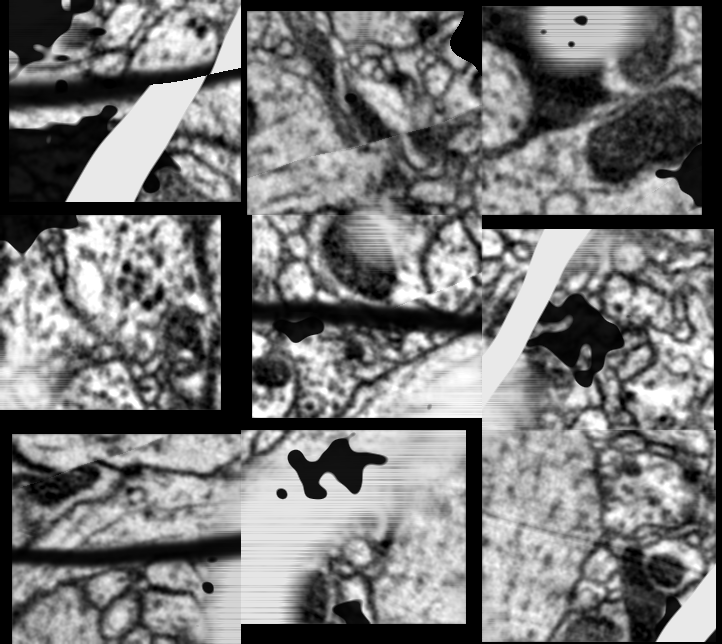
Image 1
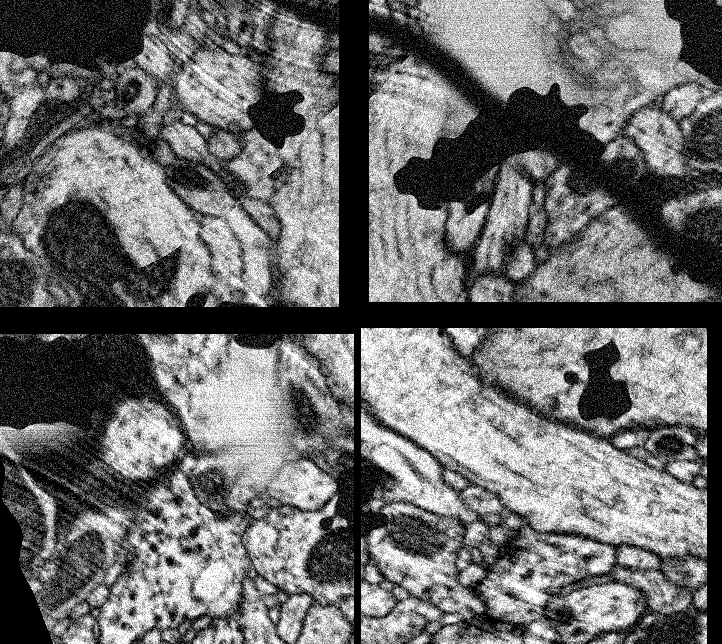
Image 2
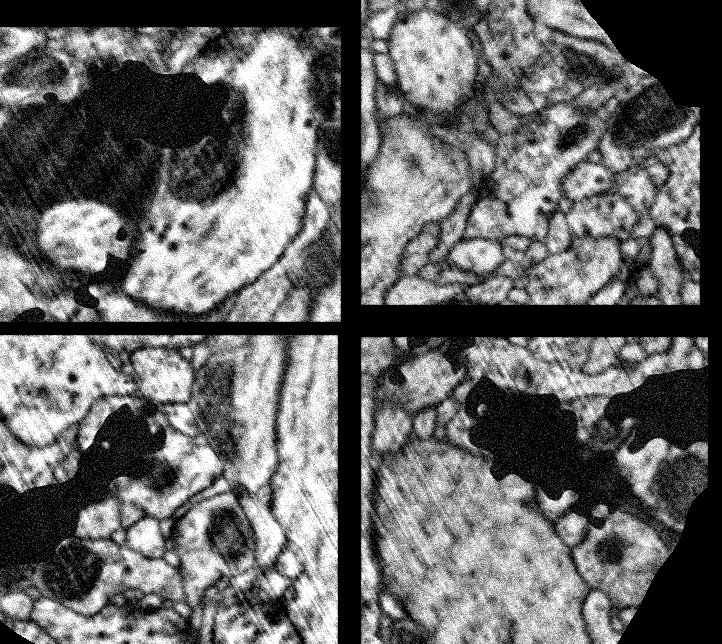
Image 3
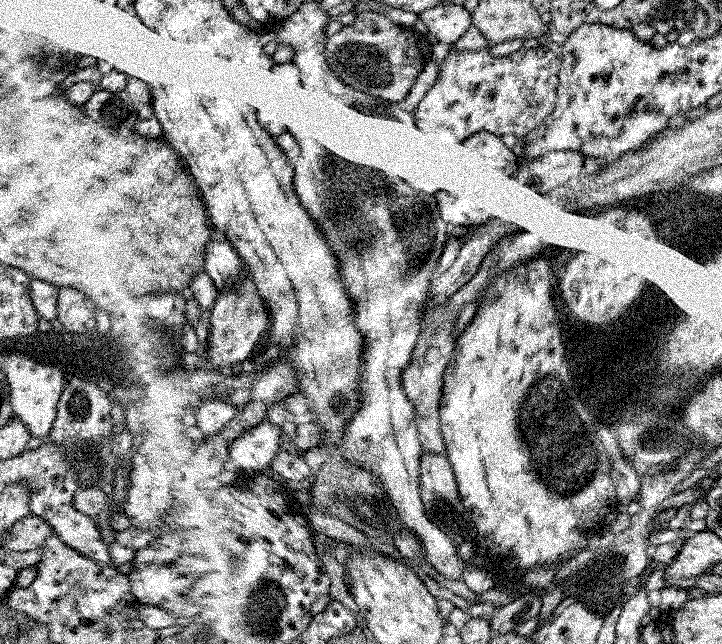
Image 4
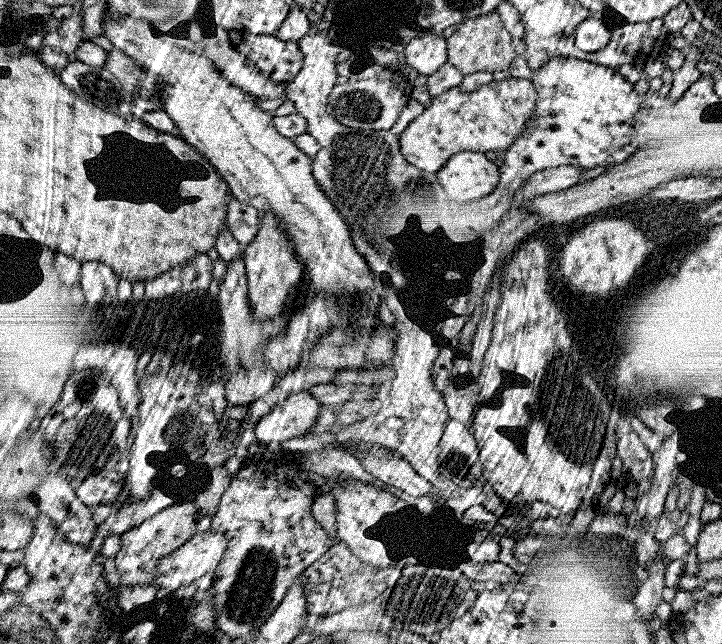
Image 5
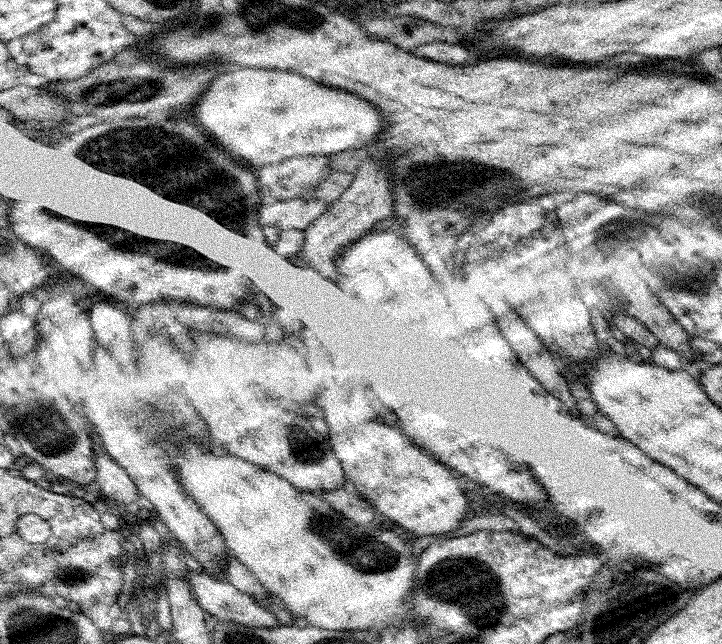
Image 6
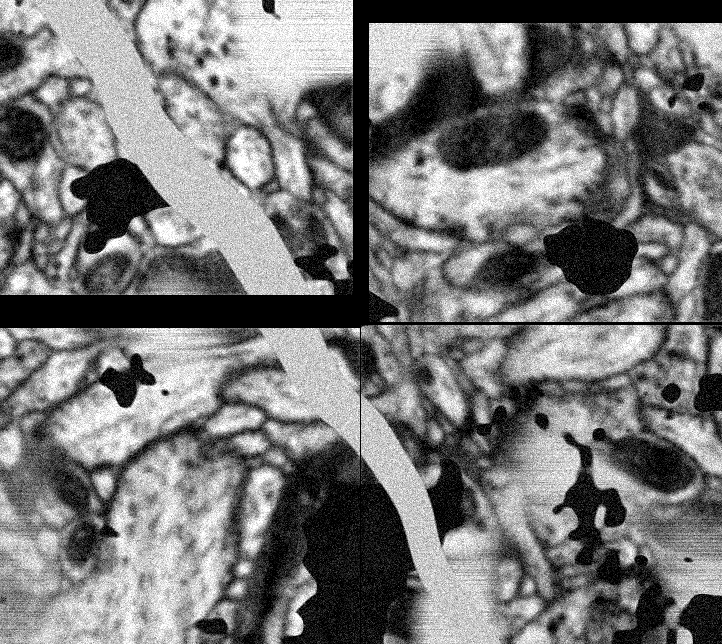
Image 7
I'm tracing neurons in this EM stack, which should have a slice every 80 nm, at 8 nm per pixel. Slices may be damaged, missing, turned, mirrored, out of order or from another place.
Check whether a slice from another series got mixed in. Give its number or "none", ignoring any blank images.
6

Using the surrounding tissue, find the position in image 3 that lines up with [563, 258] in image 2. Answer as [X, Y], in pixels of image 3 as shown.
[450, 451]

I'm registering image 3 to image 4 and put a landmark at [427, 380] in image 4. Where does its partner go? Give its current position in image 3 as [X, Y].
[286, 262]

